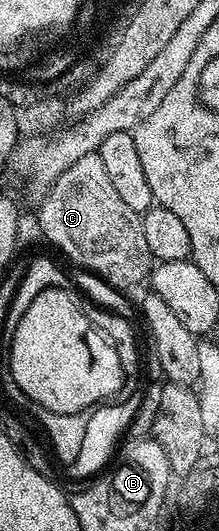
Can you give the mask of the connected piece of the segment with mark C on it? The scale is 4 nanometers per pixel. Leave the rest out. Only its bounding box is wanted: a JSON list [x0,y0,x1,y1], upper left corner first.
[40,152,154,291]

